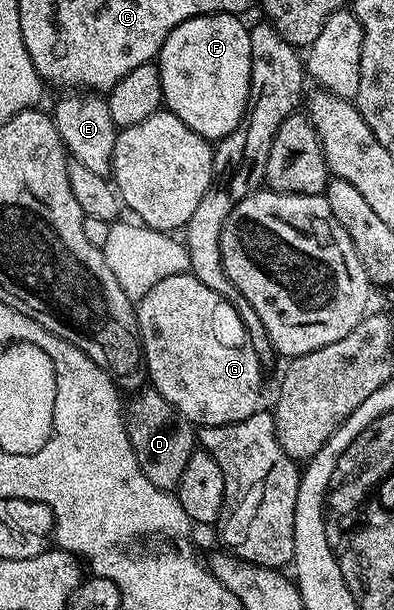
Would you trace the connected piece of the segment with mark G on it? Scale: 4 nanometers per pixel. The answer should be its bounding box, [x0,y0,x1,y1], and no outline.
[137,272,265,427]

